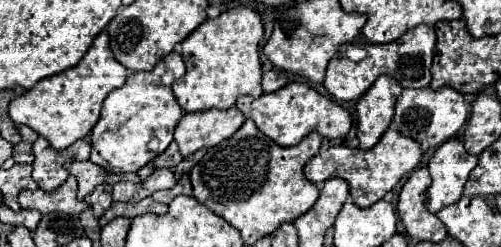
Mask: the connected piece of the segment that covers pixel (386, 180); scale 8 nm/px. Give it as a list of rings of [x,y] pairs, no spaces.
[[[387,129],[385,135],[381,137],[381,141],[367,149],[349,149],[349,147],[329,147],[325,151],[319,151],[315,157],[311,157],[311,161],[305,165],[305,177],[315,183],[321,185],[323,181],[331,179],[331,177],[341,177],[349,183],[351,189],[351,199],[355,205],[359,207],[371,207],[373,203],[381,201],[385,193],[389,193],[401,177],[409,175],[421,161],[421,147],[415,139],[411,137],[403,137],[399,133],[395,133],[393,129]]]

